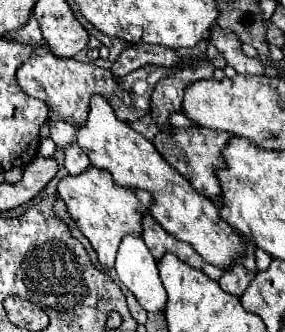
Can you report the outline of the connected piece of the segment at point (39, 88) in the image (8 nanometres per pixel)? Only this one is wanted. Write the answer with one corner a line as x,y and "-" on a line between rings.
37,46
33,50
33,56
25,64
19,66
17,82
23,88
23,92
27,92
33,98
43,100
49,106
49,120
63,120
73,126
79,126
83,122
83,118
87,116
89,98
93,94
105,96
107,102
113,106
117,118
123,122
133,122
141,116
145,116
145,112
149,112
149,100
151,100
153,88
161,80
161,76
167,76
167,72
171,72
171,68
159,68
155,64
151,64
151,66
147,64
147,66
139,68
137,72
133,72
131,80
137,76
137,78
145,78
149,82
149,92
143,96
135,96
135,94
131,94
127,82
123,78
111,76
109,70
93,66
93,64
83,64
73,58
59,58
47,46

